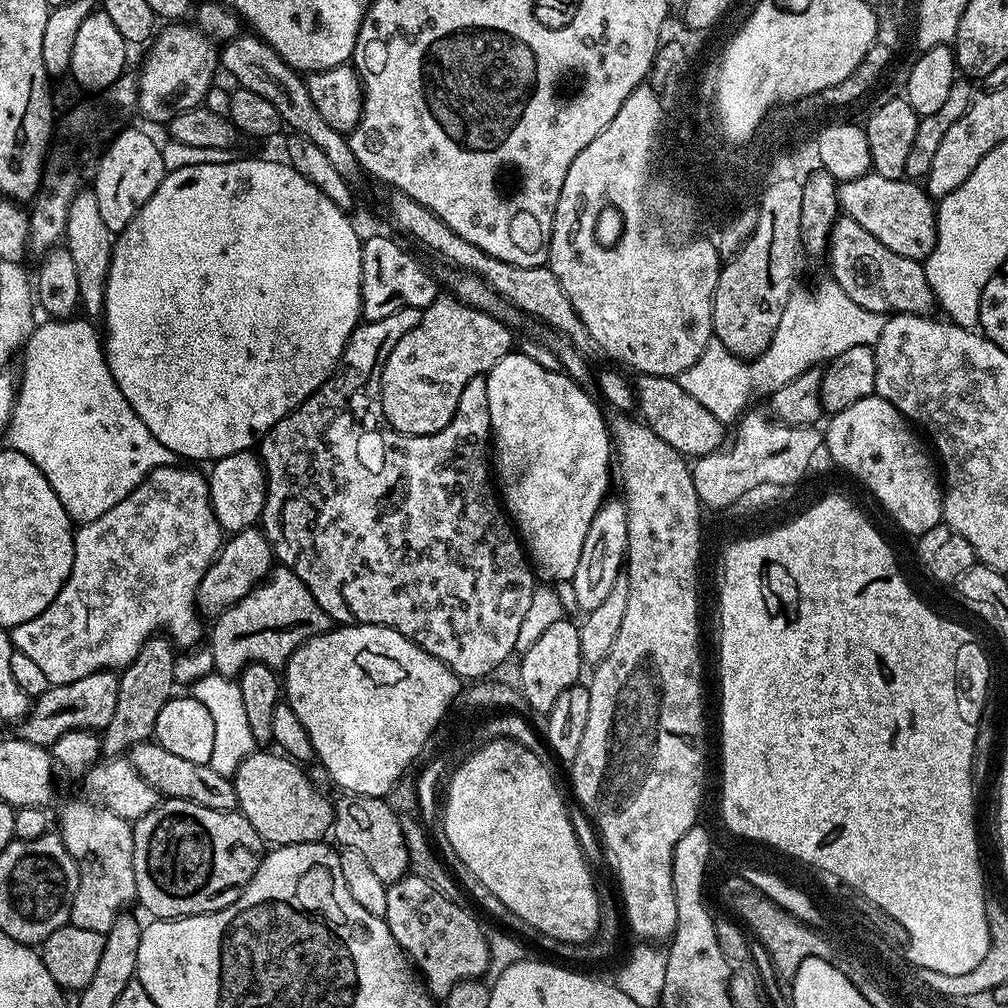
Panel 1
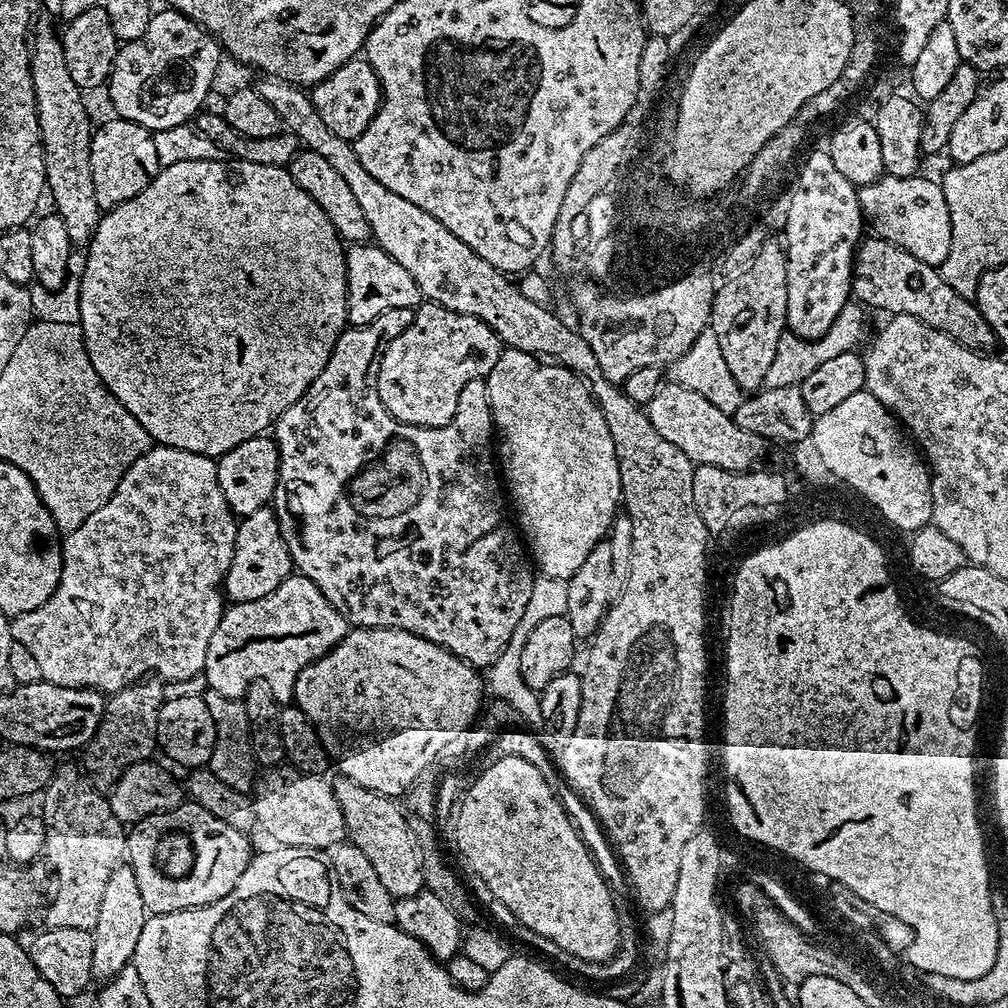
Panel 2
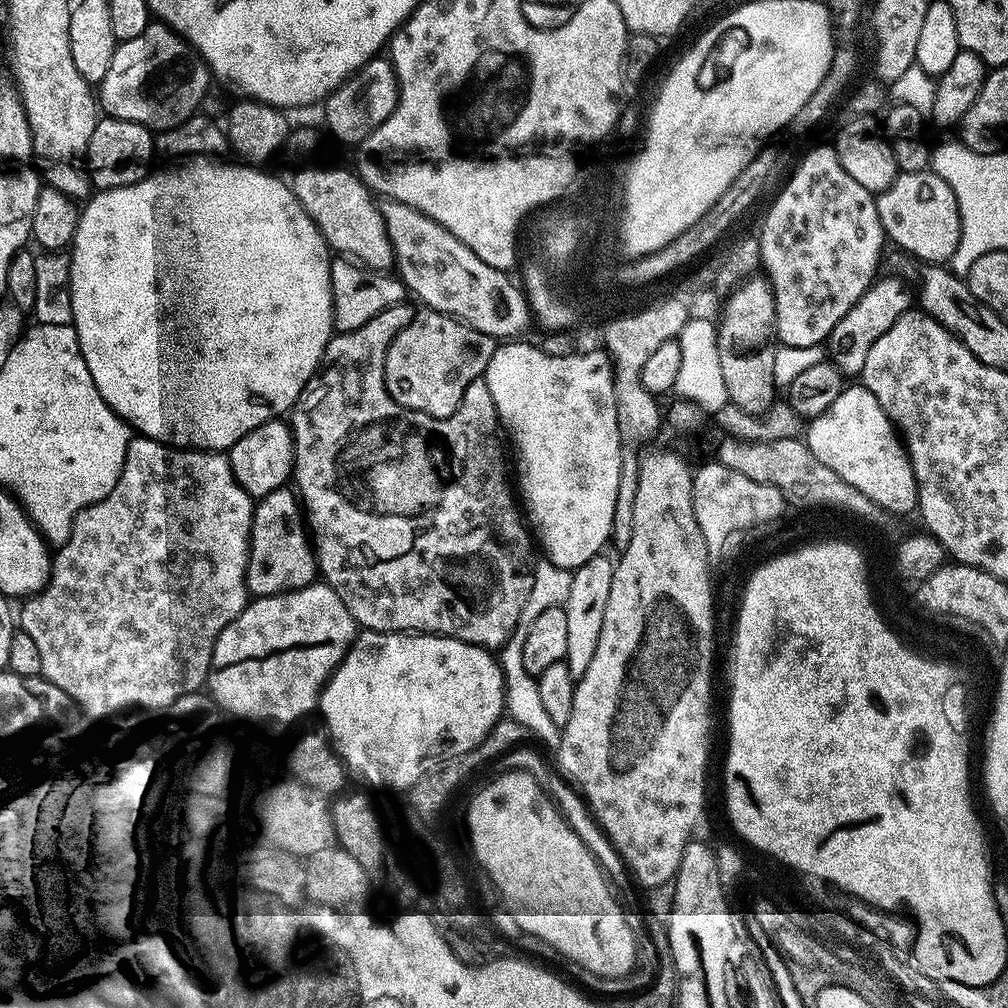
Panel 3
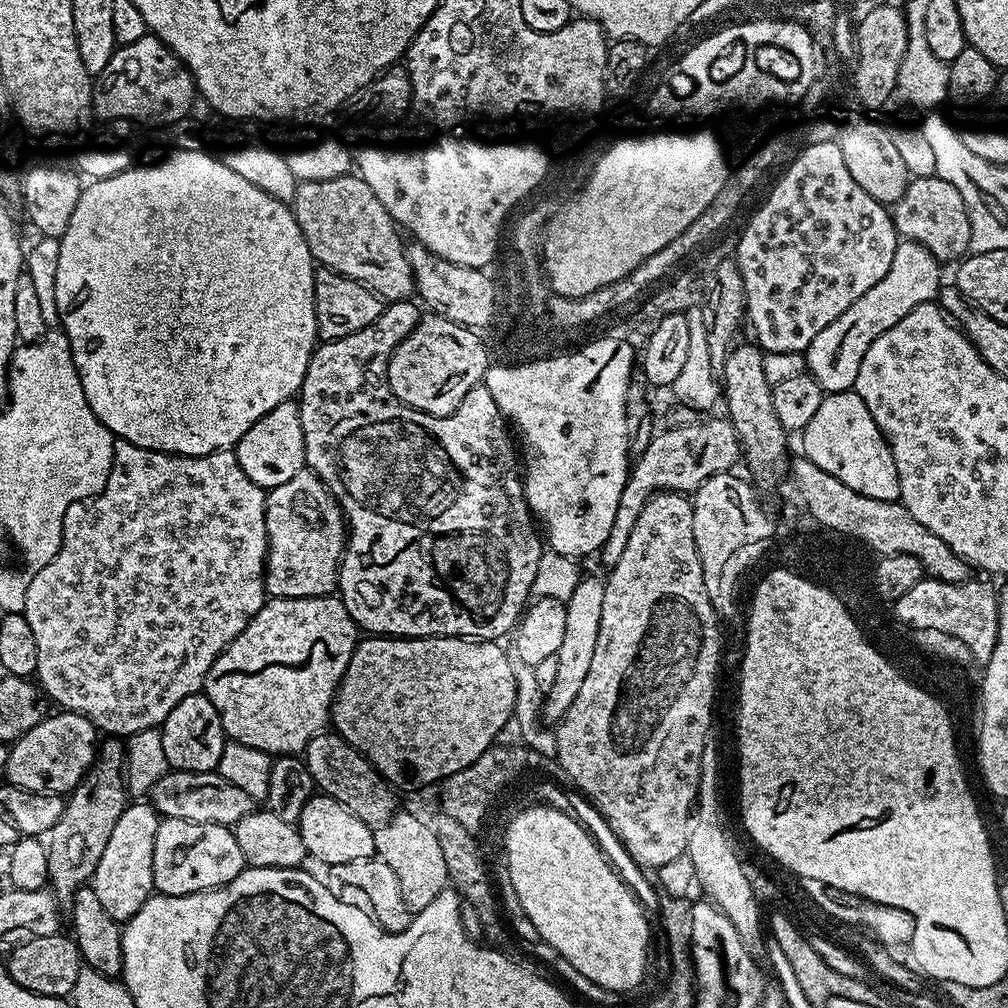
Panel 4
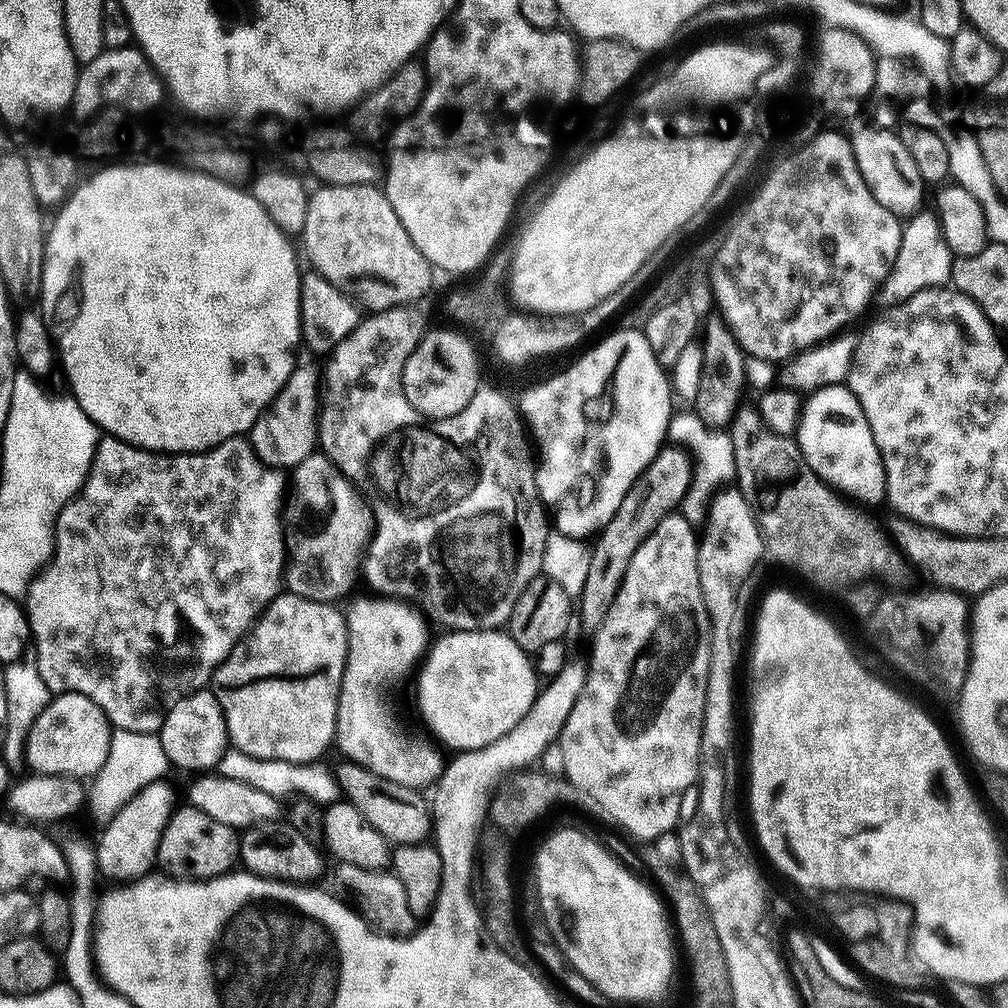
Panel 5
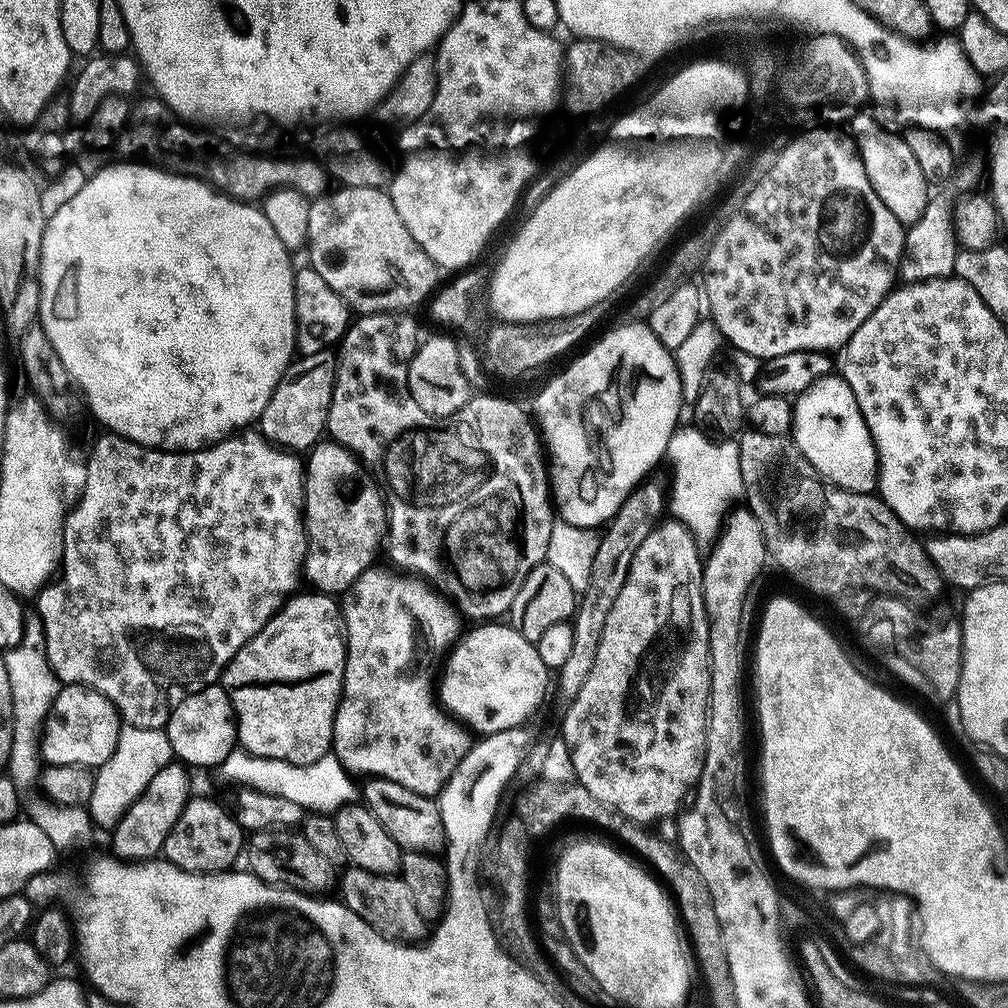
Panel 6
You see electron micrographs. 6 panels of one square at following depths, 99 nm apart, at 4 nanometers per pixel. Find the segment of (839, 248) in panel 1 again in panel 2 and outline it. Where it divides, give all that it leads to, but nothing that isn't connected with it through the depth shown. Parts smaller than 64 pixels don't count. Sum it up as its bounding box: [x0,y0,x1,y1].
[852,238,998,354]

